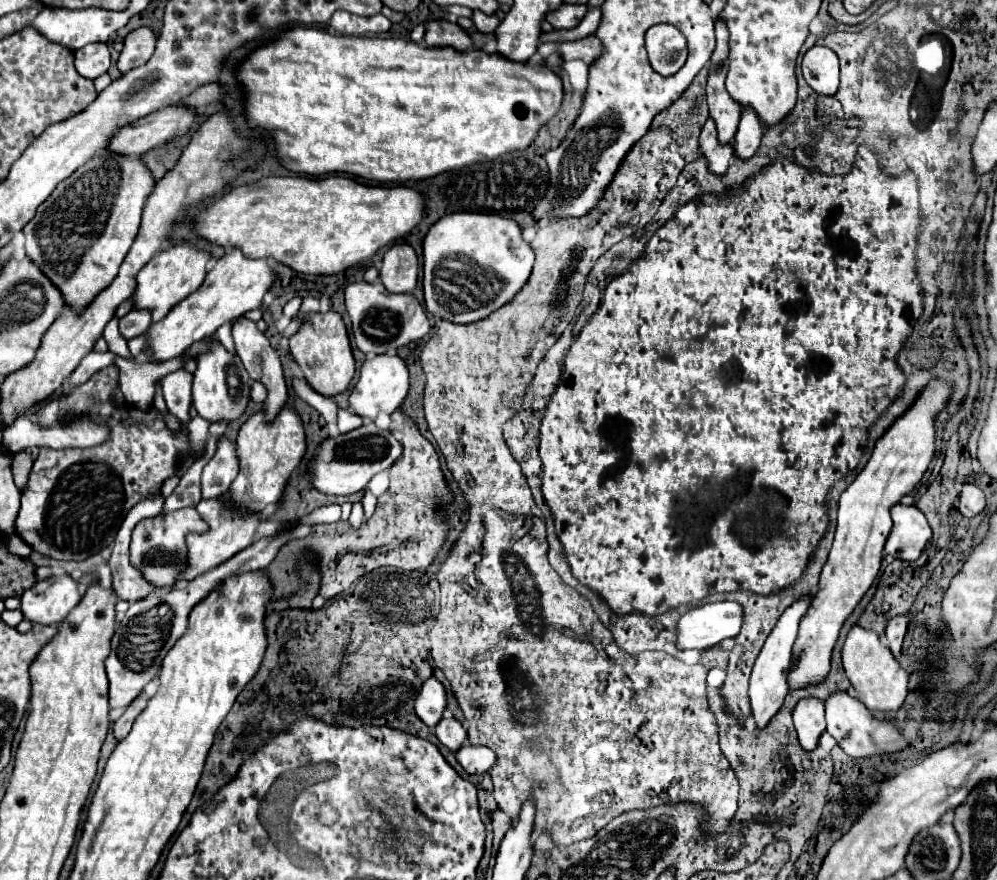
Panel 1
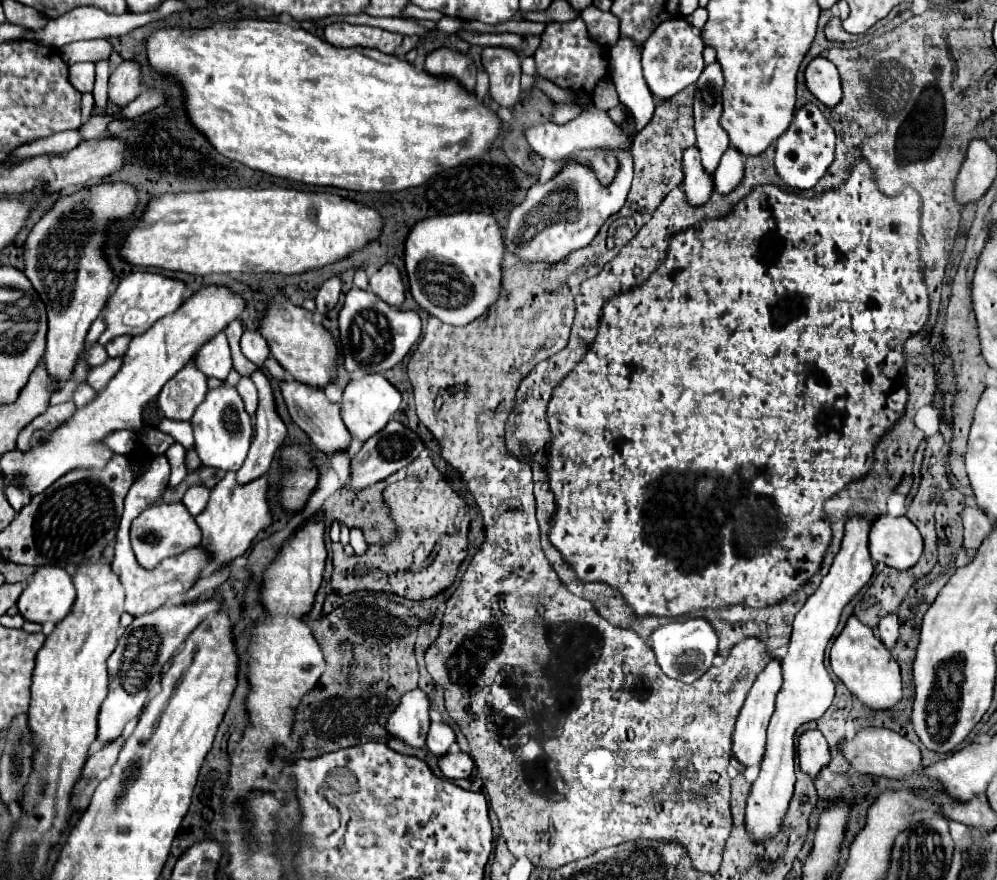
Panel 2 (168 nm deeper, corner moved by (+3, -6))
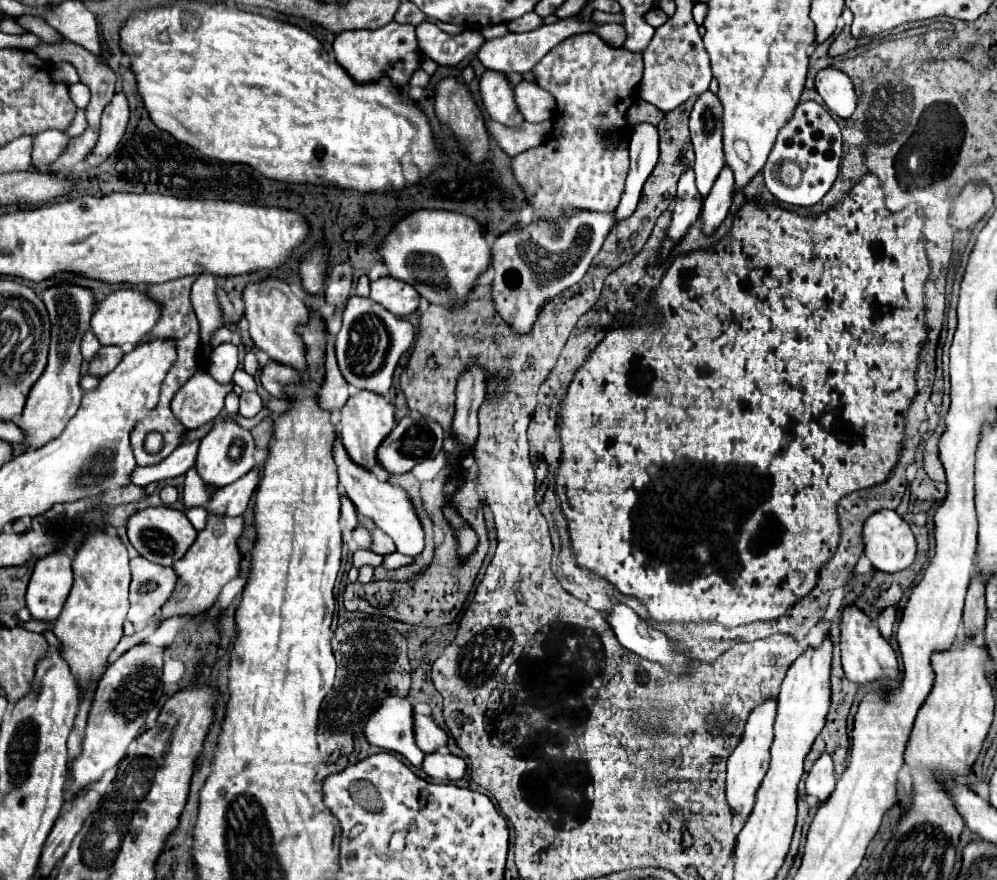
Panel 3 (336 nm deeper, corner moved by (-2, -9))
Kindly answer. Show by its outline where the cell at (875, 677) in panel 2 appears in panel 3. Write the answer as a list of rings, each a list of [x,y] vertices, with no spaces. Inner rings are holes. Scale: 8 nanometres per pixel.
[[[851,604],[851,606],[847,606],[843,610],[843,616],[841,616],[841,642],[839,642],[839,646],[841,646],[841,662],[843,662],[845,676],[851,682],[867,684],[867,682],[879,680],[883,676],[897,678],[899,662],[897,662],[897,656],[895,656],[893,648],[879,634],[875,622],[867,614],[863,614],[855,604]]]

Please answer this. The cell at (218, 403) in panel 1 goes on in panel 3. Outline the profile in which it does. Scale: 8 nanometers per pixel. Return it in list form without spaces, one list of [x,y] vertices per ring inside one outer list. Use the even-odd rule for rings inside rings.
[[[221,414],[219,418],[213,420],[213,430],[201,440],[201,446],[199,446],[199,452],[197,452],[197,462],[195,462],[195,468],[197,468],[197,474],[201,476],[201,480],[207,484],[207,486],[213,486],[213,488],[223,488],[223,486],[229,486],[233,482],[237,482],[239,478],[243,478],[249,470],[255,468],[255,444],[253,444],[253,436],[249,430],[243,430],[241,426],[237,426],[233,420],[227,420],[225,418],[227,414]],[[237,444],[241,448],[241,456],[237,460],[231,460],[229,458],[229,448]]]

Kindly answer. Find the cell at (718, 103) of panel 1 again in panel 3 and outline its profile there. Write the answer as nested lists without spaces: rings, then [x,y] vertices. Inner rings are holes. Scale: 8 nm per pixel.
[[[705,92],[697,98],[693,110],[691,110],[691,118],[689,118],[689,132],[691,132],[691,142],[695,148],[695,186],[697,192],[705,198],[711,190],[711,186],[715,184],[719,172],[725,166],[723,154],[721,154],[721,102],[713,92]]]

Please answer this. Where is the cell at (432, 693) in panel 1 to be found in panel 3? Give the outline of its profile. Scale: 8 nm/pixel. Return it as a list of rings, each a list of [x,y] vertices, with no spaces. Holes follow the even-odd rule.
[[[389,696],[361,726],[365,740],[371,746],[399,752],[413,766],[425,758],[425,754],[415,746],[413,738],[413,708],[405,698]]]

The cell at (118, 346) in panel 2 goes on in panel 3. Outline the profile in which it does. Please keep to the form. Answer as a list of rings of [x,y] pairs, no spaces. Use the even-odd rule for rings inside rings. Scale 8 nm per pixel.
[[[101,346],[99,352],[95,354],[95,358],[91,358],[89,362],[89,376],[101,378],[105,374],[109,374],[123,358],[123,350],[119,346]]]

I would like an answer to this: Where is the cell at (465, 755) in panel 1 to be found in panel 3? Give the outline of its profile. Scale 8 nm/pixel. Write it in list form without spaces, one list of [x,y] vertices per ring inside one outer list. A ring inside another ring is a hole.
[[[433,752],[425,756],[425,760],[421,762],[421,770],[435,782],[453,782],[463,778],[463,774],[467,772],[467,766],[465,766],[465,760],[459,756],[453,756],[453,754],[443,756],[439,752]]]

